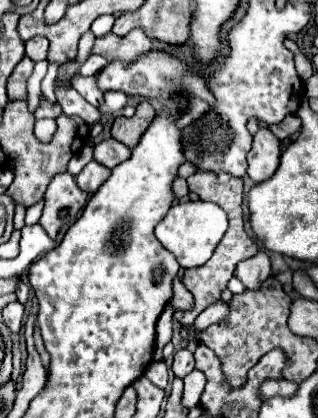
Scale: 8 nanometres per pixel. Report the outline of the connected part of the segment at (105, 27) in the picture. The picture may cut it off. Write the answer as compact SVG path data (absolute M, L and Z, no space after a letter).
M100 16L92 24L92 32L96 36L104 36L104 34L108 34L112 30L112 26L114 26L114 16Z

